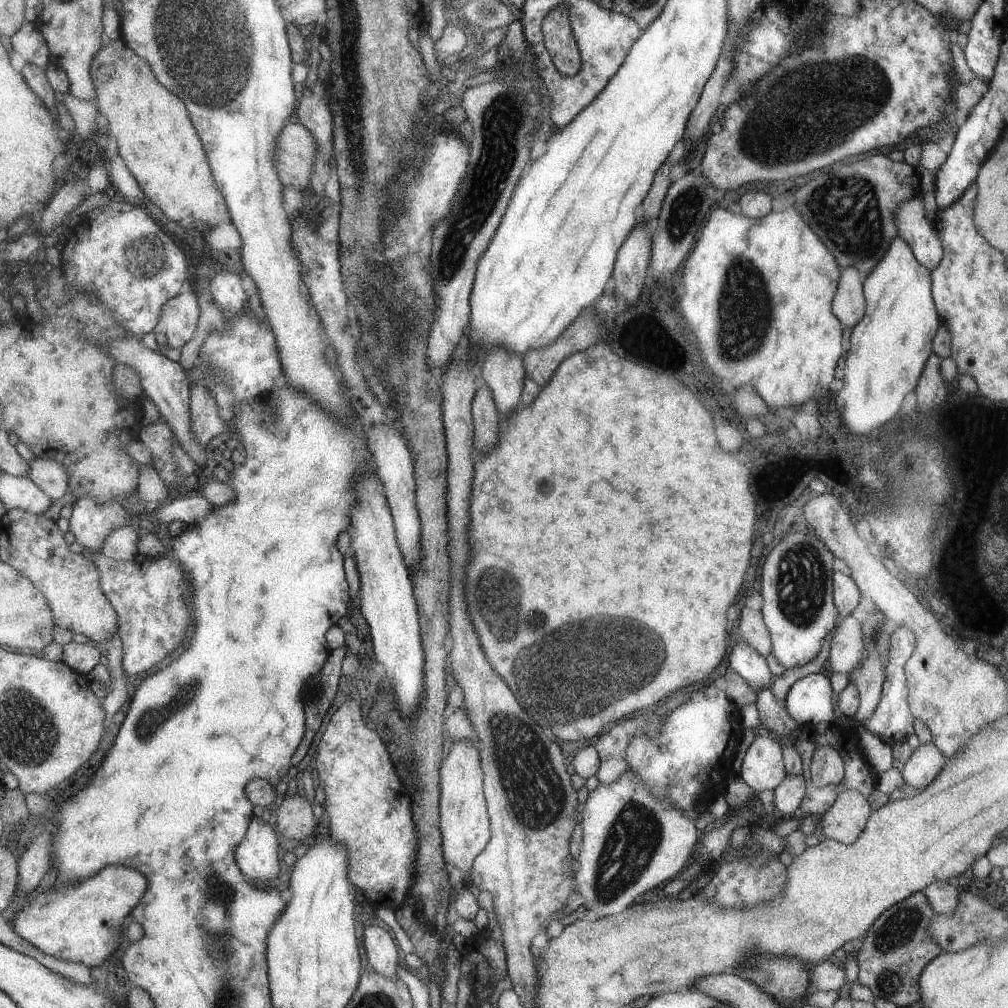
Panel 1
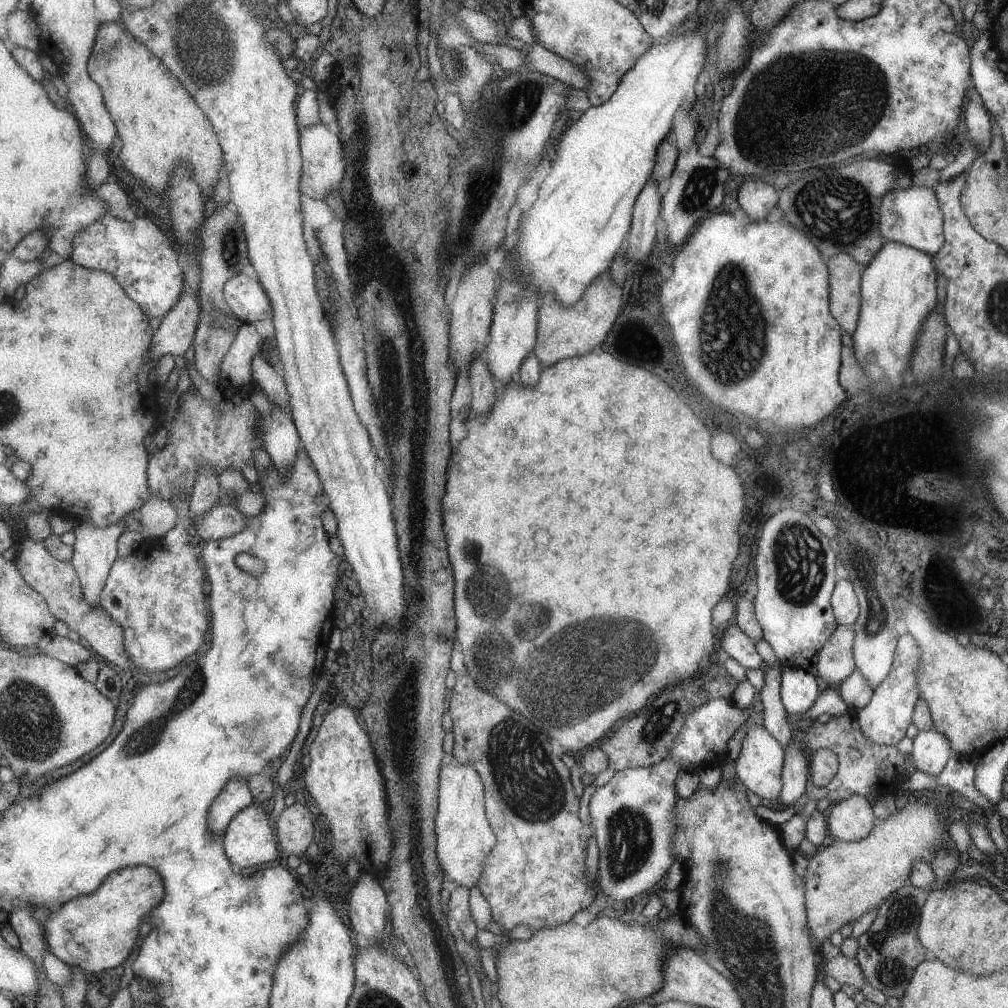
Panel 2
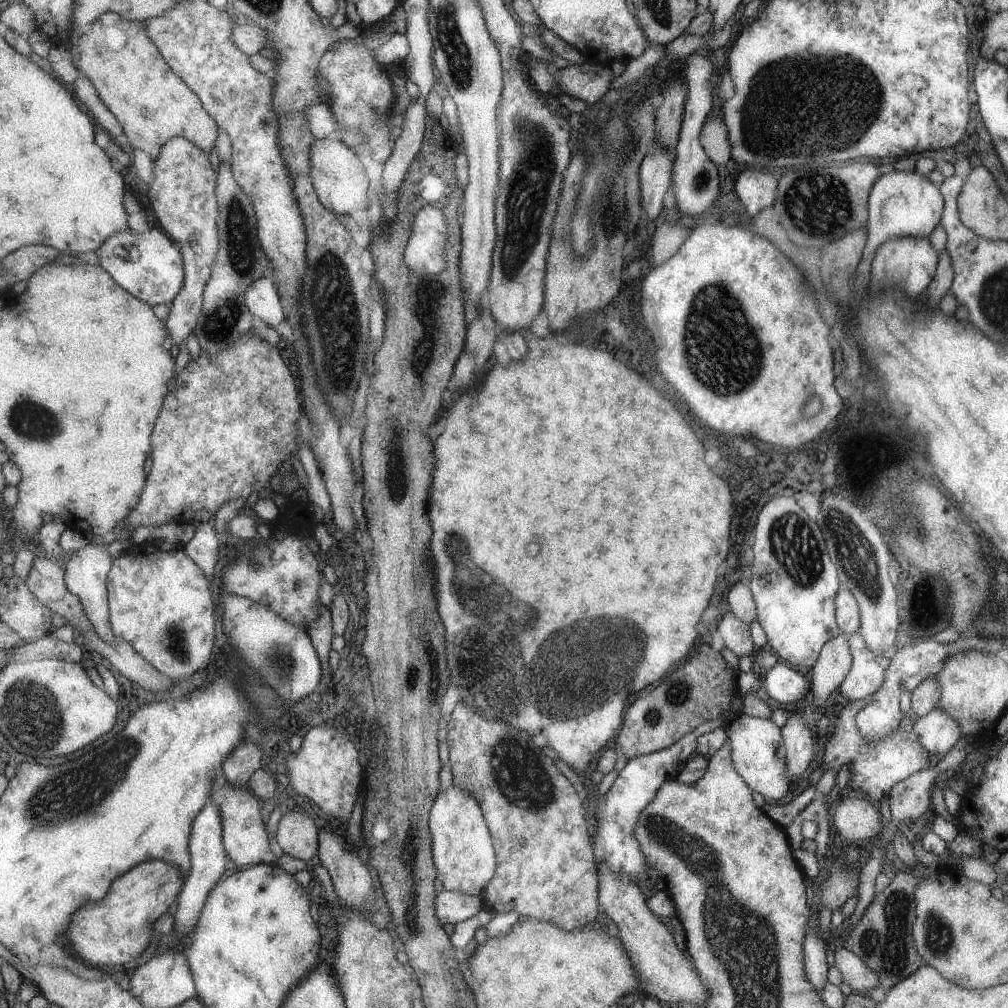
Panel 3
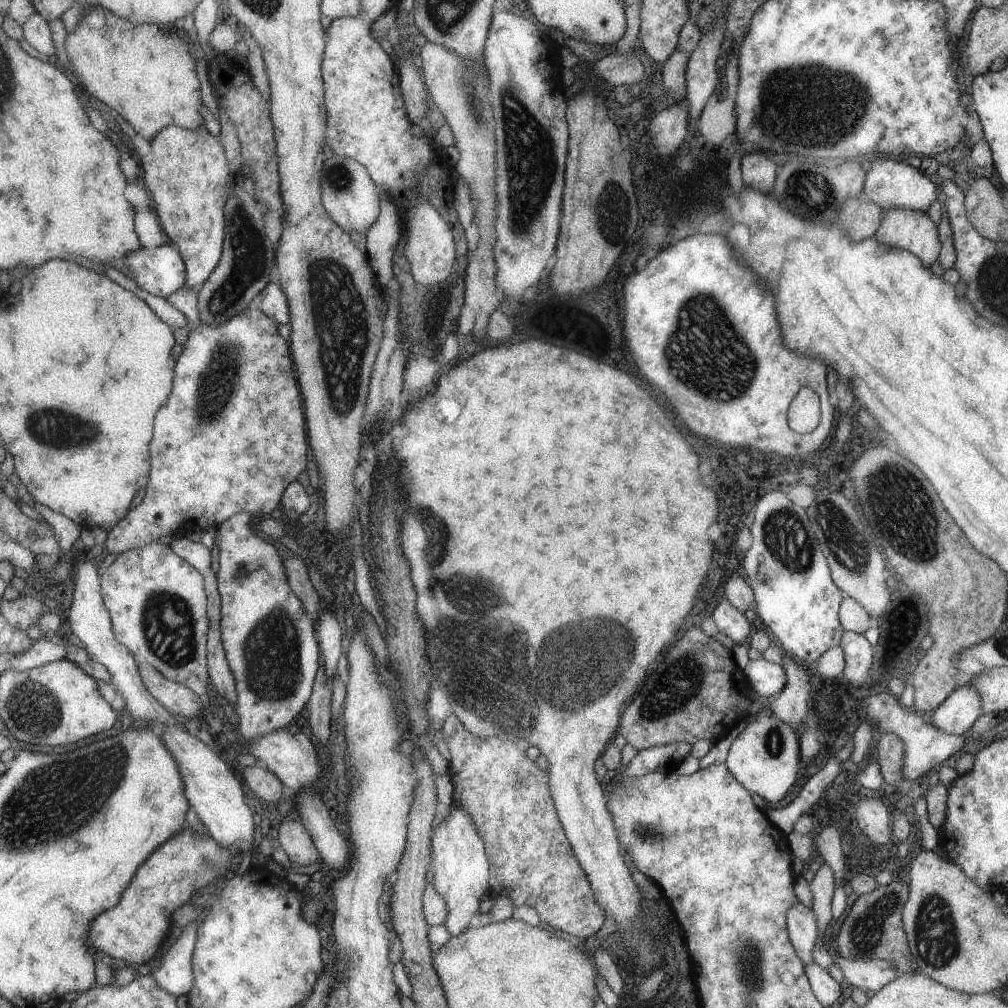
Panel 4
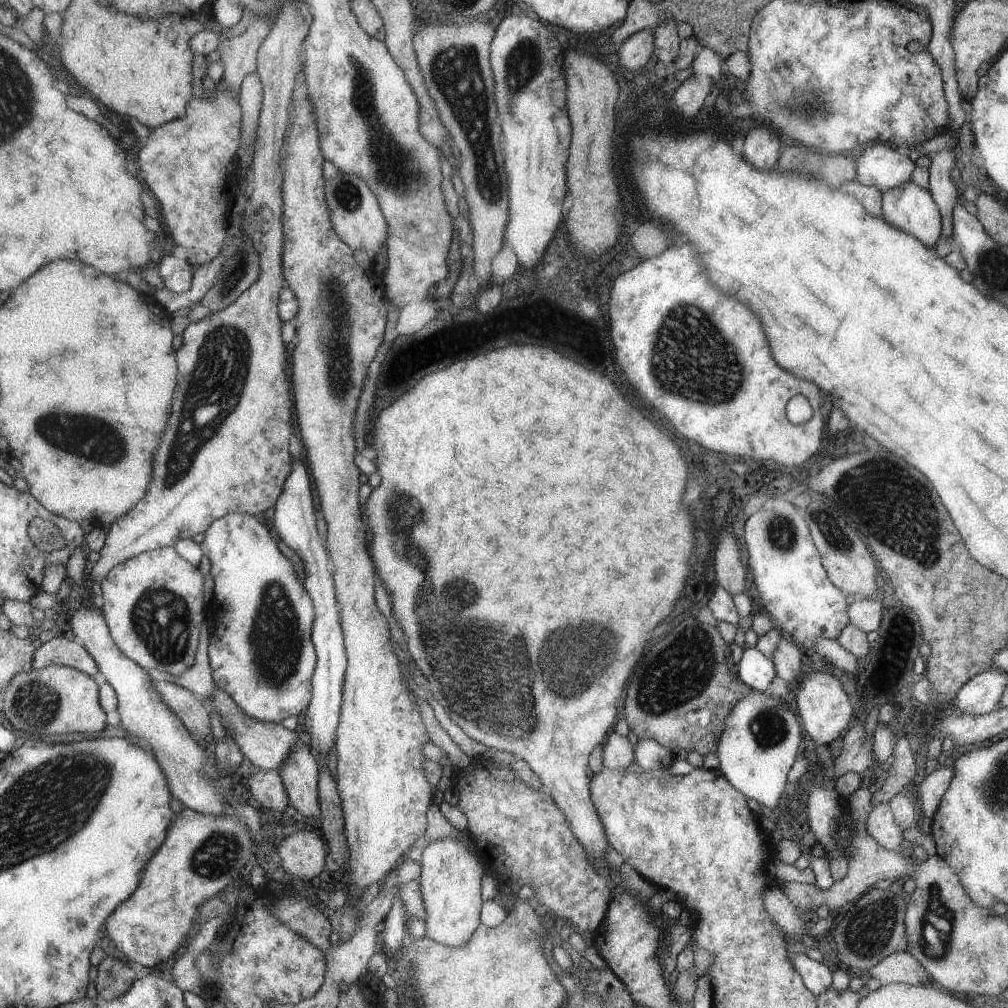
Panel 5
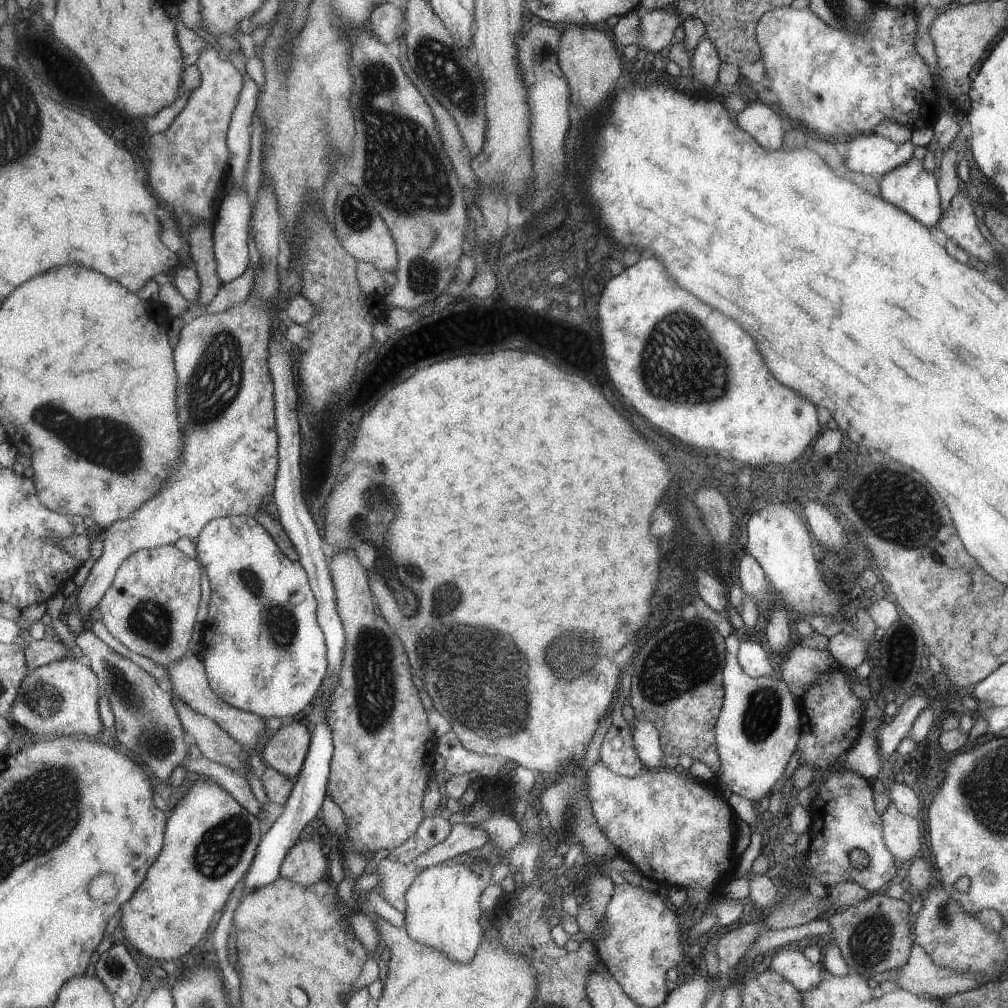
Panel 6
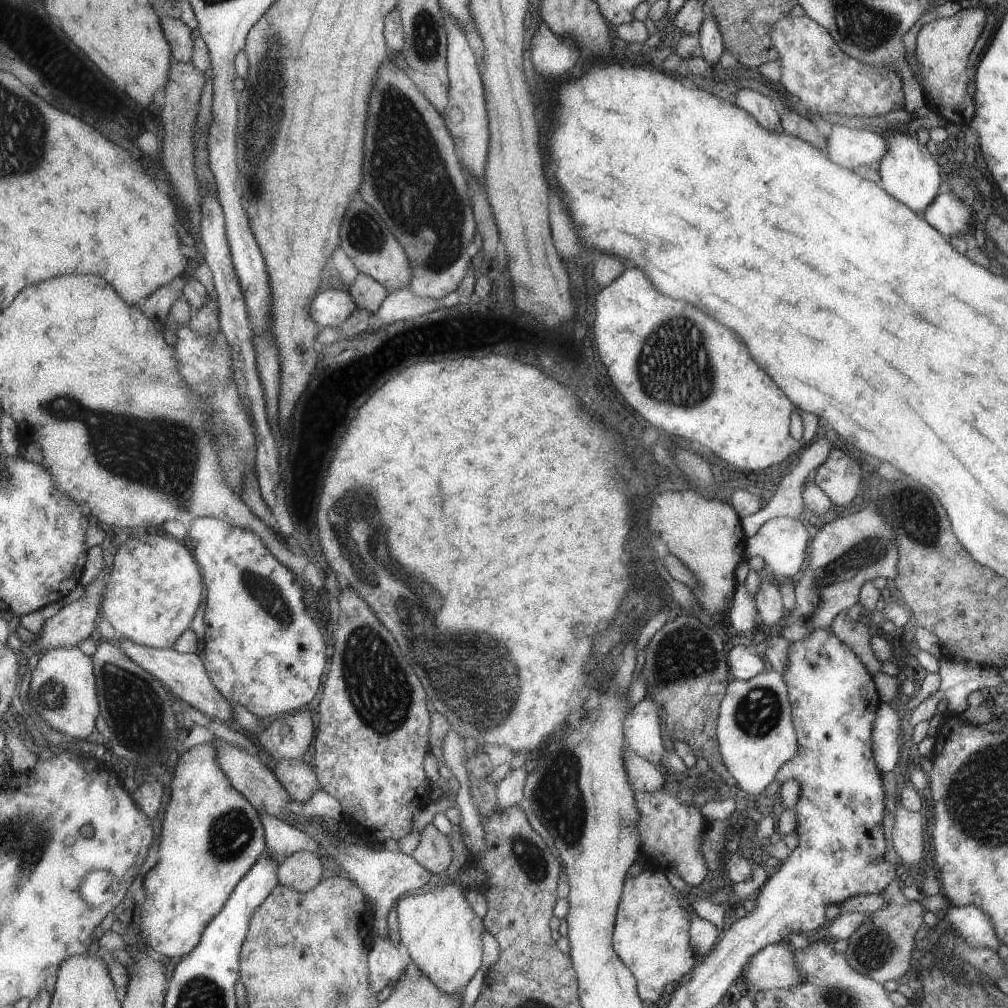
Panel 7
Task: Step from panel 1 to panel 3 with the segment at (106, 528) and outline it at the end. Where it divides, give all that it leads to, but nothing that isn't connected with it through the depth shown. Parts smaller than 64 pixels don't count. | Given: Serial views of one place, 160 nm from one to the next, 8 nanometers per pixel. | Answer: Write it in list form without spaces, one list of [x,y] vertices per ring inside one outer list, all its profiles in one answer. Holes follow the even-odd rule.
[[[88,544],[85,548],[78,550],[69,557],[65,564],[66,583],[68,589],[74,594],[79,595],[85,609],[85,614],[90,618],[92,625],[98,632],[101,639],[109,644],[117,645],[119,638],[114,633],[112,616],[110,613],[108,576],[112,570],[114,556],[108,551],[106,546],[93,546]]]

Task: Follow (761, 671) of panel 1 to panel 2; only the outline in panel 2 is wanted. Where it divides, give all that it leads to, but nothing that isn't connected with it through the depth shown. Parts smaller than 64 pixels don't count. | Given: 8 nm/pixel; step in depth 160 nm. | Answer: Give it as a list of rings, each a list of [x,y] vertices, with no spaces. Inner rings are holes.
[[[729,622],[724,626],[720,648],[722,648],[729,657],[733,657],[743,668],[757,668],[765,664],[755,651],[755,642],[748,636],[745,636],[741,629]]]

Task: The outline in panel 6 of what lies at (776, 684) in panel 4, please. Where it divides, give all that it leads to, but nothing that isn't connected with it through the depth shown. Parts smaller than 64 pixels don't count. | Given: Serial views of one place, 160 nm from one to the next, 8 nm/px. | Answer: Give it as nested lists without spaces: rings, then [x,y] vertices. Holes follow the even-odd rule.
[[[742,638],[737,650],[737,661],[740,662],[741,669],[752,678],[769,677],[773,671],[771,664],[775,663],[772,655],[767,654],[759,644],[745,642]]]

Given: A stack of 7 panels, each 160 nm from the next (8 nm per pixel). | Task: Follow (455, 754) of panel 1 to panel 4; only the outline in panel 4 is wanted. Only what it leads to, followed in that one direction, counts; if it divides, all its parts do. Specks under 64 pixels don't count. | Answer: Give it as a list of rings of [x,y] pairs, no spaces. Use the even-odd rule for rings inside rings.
[[[453,804],[446,808],[449,810],[446,820],[433,829],[430,885],[437,891],[447,907],[447,914],[442,925],[450,936],[454,937],[465,929],[471,918],[477,918],[475,914],[478,914],[479,898],[486,894],[485,890],[487,890],[490,862],[484,841],[477,834],[471,817]]]

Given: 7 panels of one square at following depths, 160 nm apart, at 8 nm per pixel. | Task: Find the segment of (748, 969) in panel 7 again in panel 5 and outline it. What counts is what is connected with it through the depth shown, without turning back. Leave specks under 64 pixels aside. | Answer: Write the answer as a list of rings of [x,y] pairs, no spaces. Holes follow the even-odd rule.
[[[800,953],[791,955],[791,958],[791,966],[801,976],[805,988],[813,996],[817,997],[819,994],[825,994],[825,990],[830,989],[832,964],[815,962],[815,960],[811,960]]]

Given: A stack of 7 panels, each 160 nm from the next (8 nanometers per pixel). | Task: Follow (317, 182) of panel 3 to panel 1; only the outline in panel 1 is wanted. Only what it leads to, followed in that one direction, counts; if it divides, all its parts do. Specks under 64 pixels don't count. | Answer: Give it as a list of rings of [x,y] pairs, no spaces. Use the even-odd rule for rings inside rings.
[[[289,122],[281,133],[274,156],[284,186],[299,192],[311,187],[309,180],[317,155],[318,142],[313,132],[301,122]]]

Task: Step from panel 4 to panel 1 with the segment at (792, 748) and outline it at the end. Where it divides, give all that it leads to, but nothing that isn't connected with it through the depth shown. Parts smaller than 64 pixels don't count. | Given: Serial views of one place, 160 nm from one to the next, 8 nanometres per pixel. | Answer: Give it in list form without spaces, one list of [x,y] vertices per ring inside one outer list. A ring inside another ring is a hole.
[[[757,734],[746,748],[738,775],[755,793],[779,786],[785,776],[779,744],[769,734]]]

